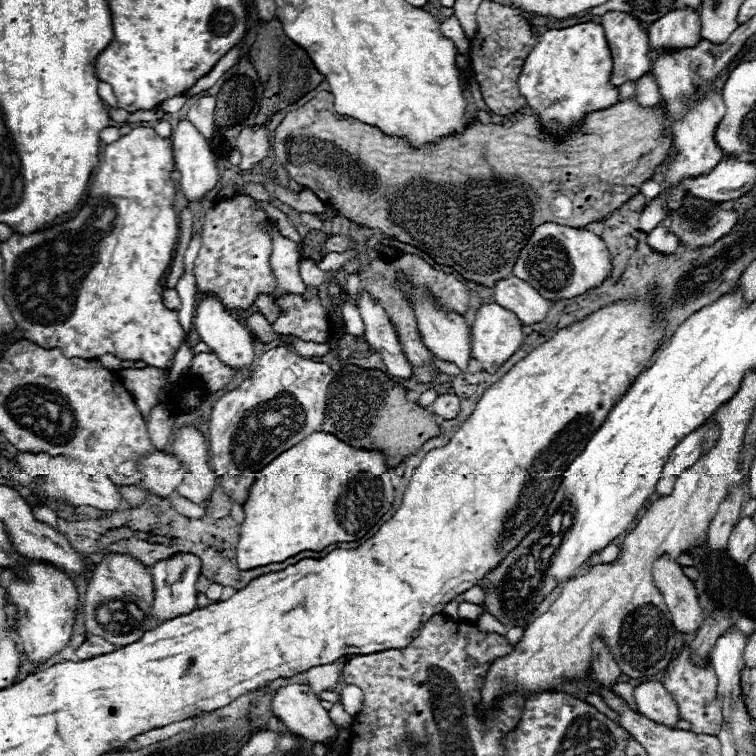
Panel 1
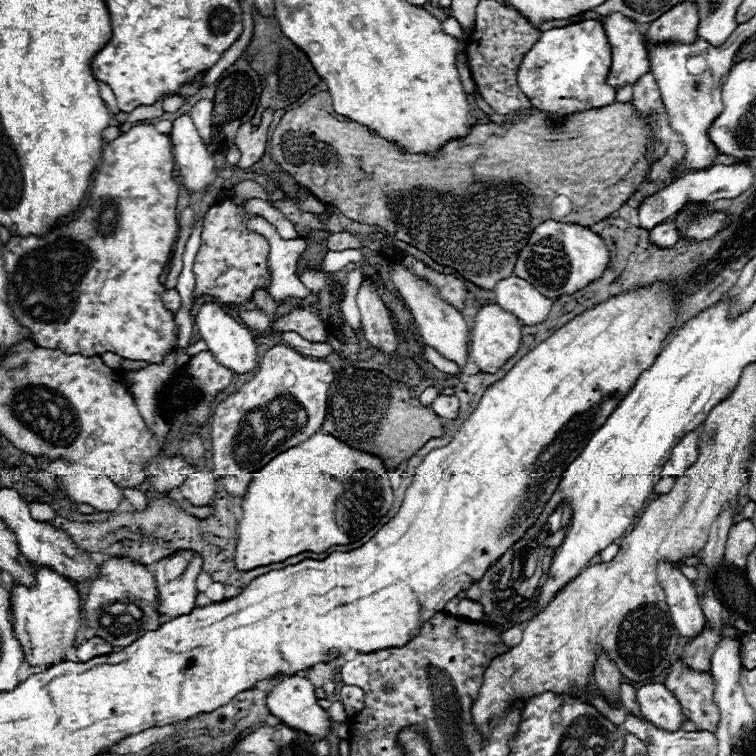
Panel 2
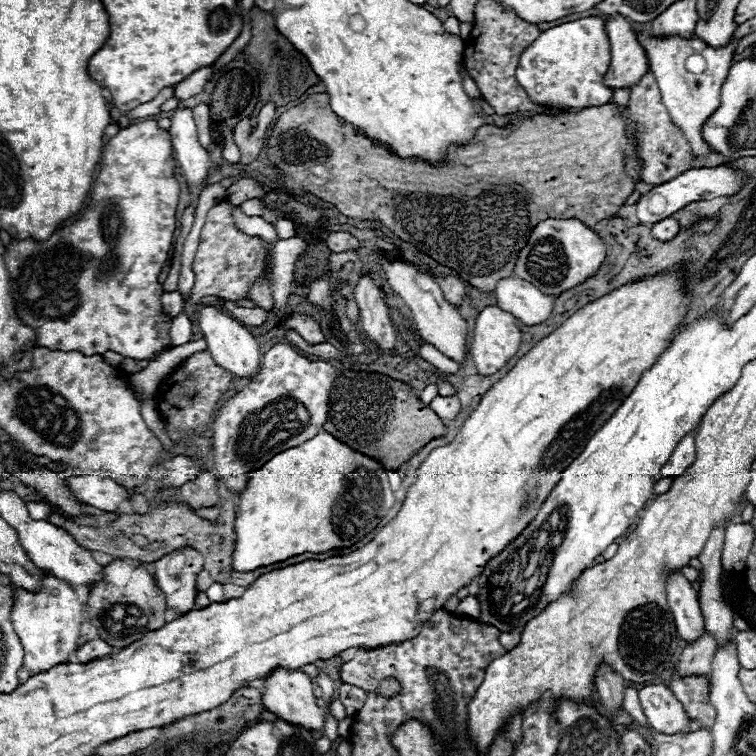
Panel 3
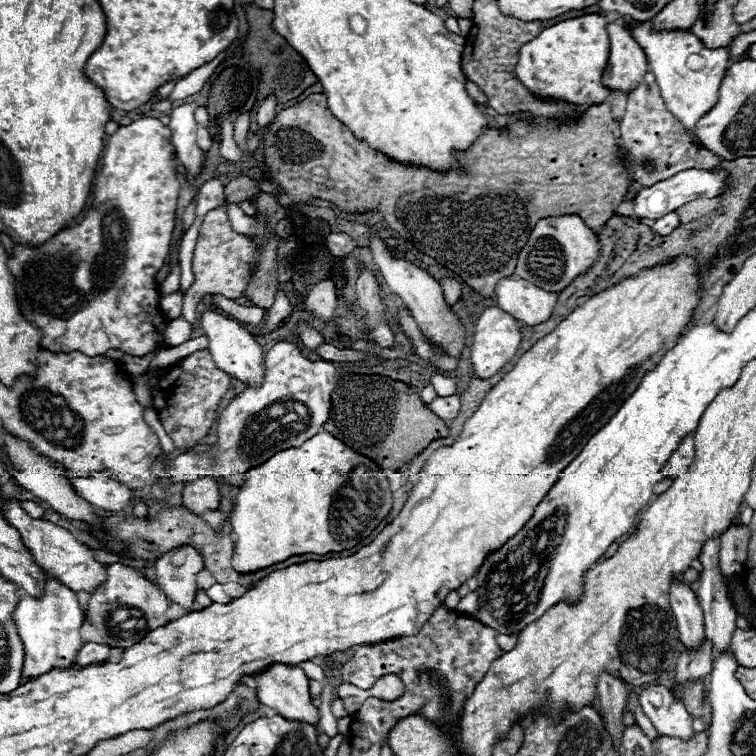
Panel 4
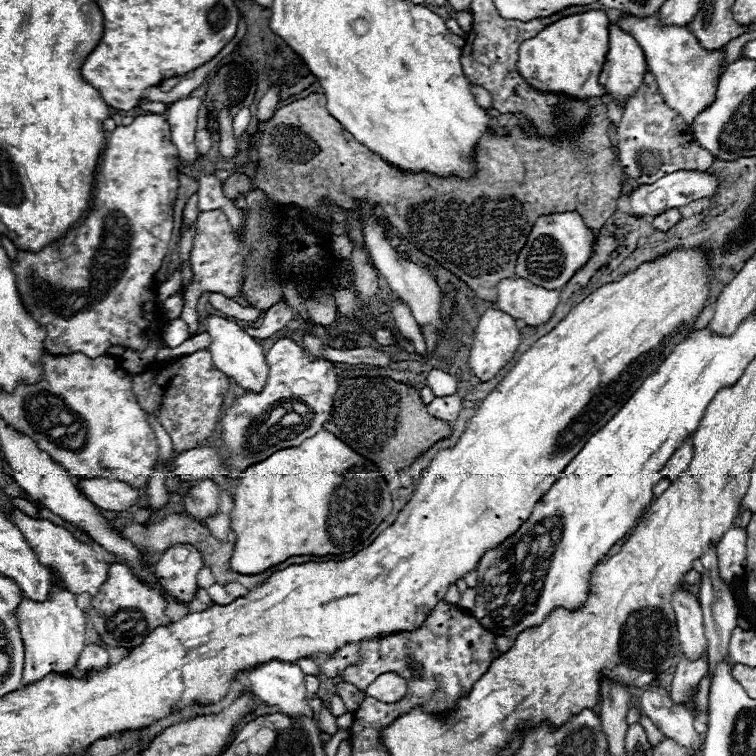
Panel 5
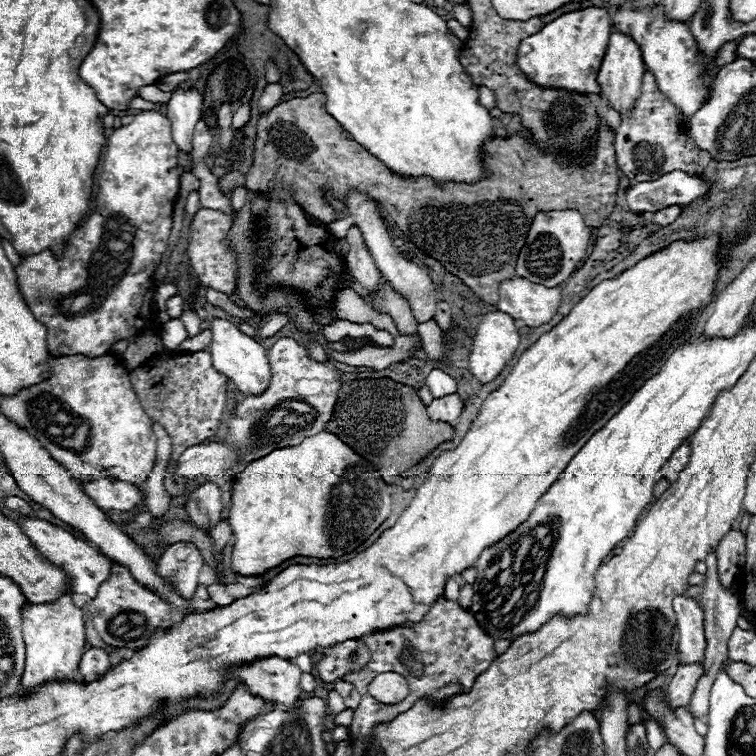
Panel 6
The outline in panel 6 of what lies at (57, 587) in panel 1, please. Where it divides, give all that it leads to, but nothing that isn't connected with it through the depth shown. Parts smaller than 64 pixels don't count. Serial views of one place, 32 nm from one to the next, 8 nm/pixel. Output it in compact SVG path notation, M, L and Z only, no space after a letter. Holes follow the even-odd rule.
M70 594L58 596L54 602L46 604L24 604L24 624L22 636L26 644L26 666L22 674L22 688L30 690L44 680L78 680L78 662L86 648L84 640L84 616L74 604Z

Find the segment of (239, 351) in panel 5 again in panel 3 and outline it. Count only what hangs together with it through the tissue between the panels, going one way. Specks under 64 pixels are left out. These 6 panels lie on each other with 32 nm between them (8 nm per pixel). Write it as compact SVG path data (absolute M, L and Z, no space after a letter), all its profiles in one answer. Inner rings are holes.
M204 306L198 312L196 322L198 322L198 328L200 328L204 340L208 342L208 352L212 354L212 358L218 366L222 366L224 370L228 370L236 376L258 374L258 370L260 370L260 346L256 344L256 338L248 332L248 328L244 328L238 320L234 320L232 316L222 312L222 308L218 308L218 306Z

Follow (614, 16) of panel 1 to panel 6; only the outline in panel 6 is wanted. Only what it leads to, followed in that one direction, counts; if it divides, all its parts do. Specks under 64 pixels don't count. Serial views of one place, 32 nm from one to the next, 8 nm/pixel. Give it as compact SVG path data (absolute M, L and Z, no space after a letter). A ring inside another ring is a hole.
M612 26L610 30L610 42L608 42L608 50L604 54L600 72L598 72L598 84L602 88L602 98L606 98L616 110L620 110L622 116L626 116L630 104L640 96L640 88L642 88L642 76L646 72L646 64L642 60L642 52L640 46L626 34L622 34L620 30L616 30Z

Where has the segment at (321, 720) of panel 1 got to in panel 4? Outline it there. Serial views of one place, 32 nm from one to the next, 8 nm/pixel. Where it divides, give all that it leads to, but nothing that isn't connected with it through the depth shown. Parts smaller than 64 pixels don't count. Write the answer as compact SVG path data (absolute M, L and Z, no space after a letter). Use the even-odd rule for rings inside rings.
M274 664L264 674L256 676L254 680L258 682L258 700L266 704L268 708L276 710L276 714L288 720L300 720L300 722L308 722L314 726L320 724L320 710L312 704L312 696L310 696L310 680L300 668Z

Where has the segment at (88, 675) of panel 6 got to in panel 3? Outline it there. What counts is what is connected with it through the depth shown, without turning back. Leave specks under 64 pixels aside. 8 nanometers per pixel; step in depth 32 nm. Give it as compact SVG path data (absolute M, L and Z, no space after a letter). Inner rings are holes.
M90 640L86 644L82 644L78 650L76 650L76 658L78 662L86 664L94 658L104 658L104 656L110 656L112 654L112 646L106 644L104 640Z

